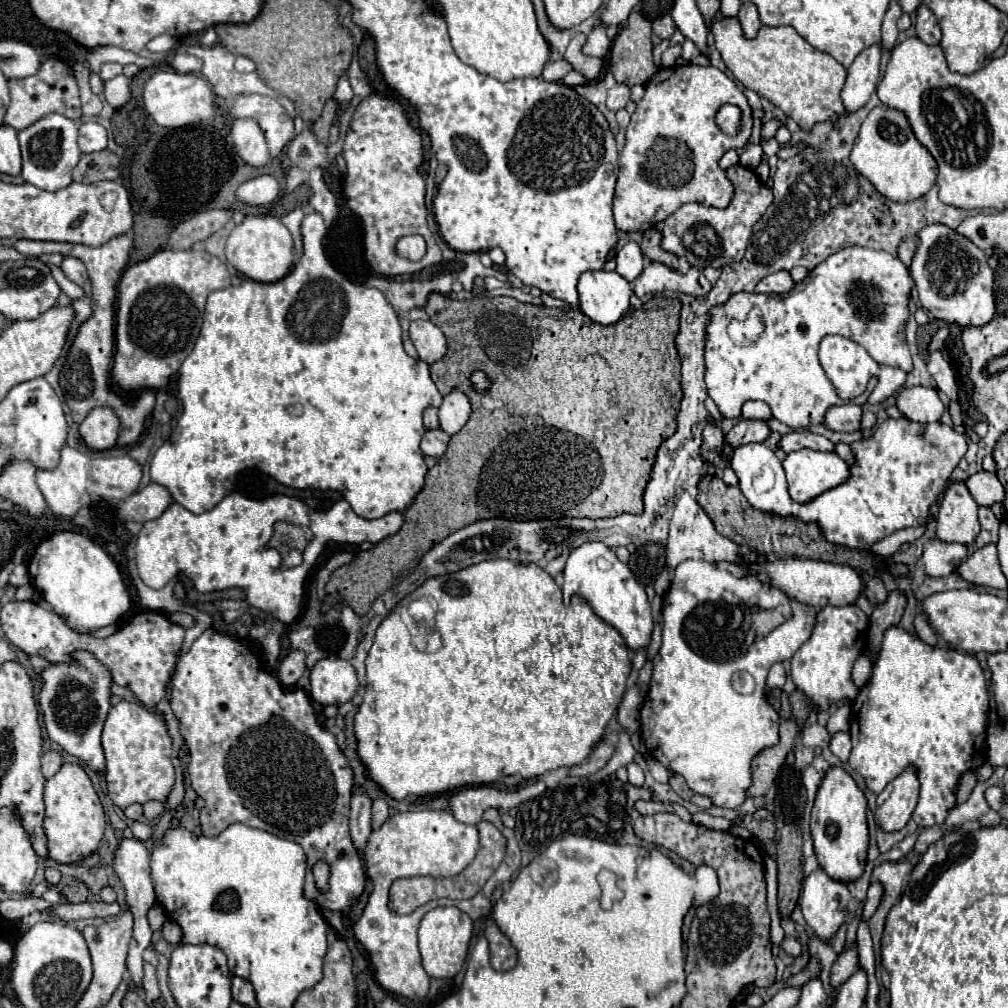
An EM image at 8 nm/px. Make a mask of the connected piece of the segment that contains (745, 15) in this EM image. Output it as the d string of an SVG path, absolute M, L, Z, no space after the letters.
M741 4L741 10L739 10L739 22L741 22L741 28L743 28L743 36L747 40L753 40L761 28L761 22L759 22L759 14L757 14L757 8L753 4Z

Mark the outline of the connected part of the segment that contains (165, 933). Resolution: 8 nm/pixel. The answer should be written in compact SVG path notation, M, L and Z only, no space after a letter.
M165 920L163 928L161 928L161 936L165 942L177 946L181 942L181 928L173 920Z

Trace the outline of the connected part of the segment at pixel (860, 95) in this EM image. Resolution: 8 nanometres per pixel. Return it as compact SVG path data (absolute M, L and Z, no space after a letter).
M877 44L865 48L855 62L849 66L847 82L841 92L841 100L847 112L857 112L861 106L867 104L869 96L877 88L879 82L879 62L881 62L881 48Z

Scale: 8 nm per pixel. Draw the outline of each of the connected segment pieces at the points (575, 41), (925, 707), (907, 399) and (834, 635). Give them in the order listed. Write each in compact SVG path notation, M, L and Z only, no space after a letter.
M577 32L577 34L571 38L571 44L567 46L565 60L573 66L575 72L583 74L583 76L591 82L591 80L597 80L597 78L599 78L601 68L603 68L603 60L601 60L601 58L589 58L589 56L583 56L583 54L581 54L583 42L585 42L585 36L583 36L581 32Z
M891 626L887 632L885 632L885 638L883 638L883 644L881 644L881 650L877 654L877 660L873 664L873 674L869 678L869 682L861 688L859 696L855 698L855 704L853 704L853 712L851 712L851 742L853 742L853 752L849 756L849 766L859 772L867 786L879 794L885 790L885 786L895 780L905 768L913 766L915 768L915 776L921 784L921 792L919 792L919 802L917 802L917 808L913 812L913 820L917 822L917 826L921 828L931 828L931 826L939 826L945 822L947 814L957 806L957 784L959 784L959 778L969 772L969 770L977 770L979 766L983 766L987 762L987 712L989 712L989 692L987 692L987 680L985 680L985 674L983 674L983 668L979 662L975 662L975 656L973 654L965 654L965 652L957 652L953 648L949 650L943 650L943 648L937 648L937 646L929 646L925 644L923 640L919 640L917 636L905 632L903 628L899 626Z
M925 386L901 388L895 394L895 398L897 398L899 412L907 420L913 420L913 422L919 422L919 424L939 422L943 410L945 410L935 388L925 388Z
M825 606L817 616L817 626L809 642L805 642L791 658L791 676L799 690L803 690L821 710L829 708L841 698L853 700L857 688L851 680L851 668L855 658L865 650L869 618L859 606Z

